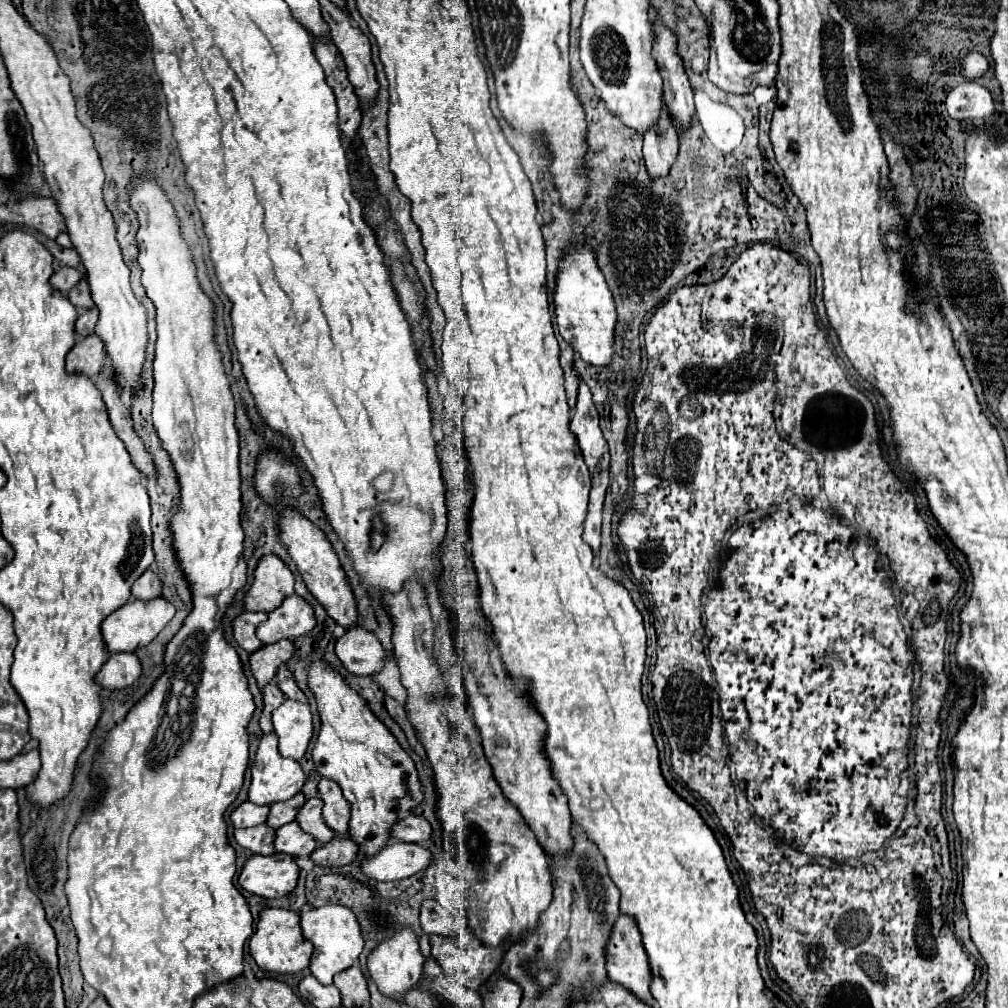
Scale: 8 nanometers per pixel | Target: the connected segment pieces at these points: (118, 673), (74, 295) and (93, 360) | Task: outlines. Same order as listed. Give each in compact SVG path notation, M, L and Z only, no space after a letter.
M112 653L96 675L96 681L104 689L124 689L132 685L140 673L142 665L134 653Z
M84 277L78 281L78 285L74 285L74 287L70 289L70 293L66 293L66 297L68 297L68 301L70 301L74 307L82 307L82 309L94 307L94 301L92 301L90 289L88 289L88 281L86 281Z
M88 335L66 355L66 371L94 377L104 367L104 345L98 335Z

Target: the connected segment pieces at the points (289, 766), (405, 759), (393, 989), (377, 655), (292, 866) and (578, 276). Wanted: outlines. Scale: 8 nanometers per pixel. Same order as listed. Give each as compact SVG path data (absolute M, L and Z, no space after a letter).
M268 733L260 739L256 759L252 765L252 781L248 789L248 801L256 805L270 805L274 801L286 801L294 797L304 785L304 771L298 761L284 759L278 753L278 739Z
M326 659L310 663L308 687L316 697L320 713L320 731L312 749L314 767L322 777L340 785L352 807L350 839L364 847L364 855L374 855L388 843L390 825L410 813L424 797L414 761L378 717L370 713L366 699Z
M408 927L398 929L390 939L378 943L376 949L368 955L368 971L370 971L370 977L376 981L378 989L386 997L396 999L396 1001L400 1001L400 995L406 989L412 989L420 981L420 977L422 977L422 963L424 963L424 957L420 953L418 935L412 929L408 929Z
M360 625L346 629L346 633L336 641L336 655L344 667L356 675L378 673L386 659L386 651L378 637Z
M284 853L252 855L238 877L248 893L272 899L290 893L298 883L298 865Z
M570 245L570 249L566 249L566 257L562 257L562 271L556 281L554 303L558 331L568 345L578 351L588 365L600 369L610 367L614 357L614 327L618 313L614 297L596 265L596 255L590 247Z

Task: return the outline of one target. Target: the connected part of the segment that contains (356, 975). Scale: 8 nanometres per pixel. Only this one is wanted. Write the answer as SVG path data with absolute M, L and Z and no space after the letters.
M352 965L350 969L340 971L334 977L334 985L340 991L342 1005L344 1007L364 1007L368 1005L368 987L366 987L366 977L362 975L358 965Z

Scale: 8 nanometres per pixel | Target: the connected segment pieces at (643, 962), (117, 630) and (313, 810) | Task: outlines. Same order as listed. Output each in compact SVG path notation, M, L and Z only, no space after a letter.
M620 915L618 921L616 921L616 929L612 933L612 939L610 939L610 949L608 949L608 955L610 961L606 965L608 969L608 977L610 981L622 985L624 989L628 989L632 995L636 995L642 1003L646 1003L648 1007L654 1007L654 995L650 991L650 985L652 985L652 973L650 973L650 963L648 963L648 955L646 955L646 949L642 945L642 937L638 933L638 927L634 925L634 919L632 917L626 917L626 915Z
M156 597L150 601L130 599L126 605L122 605L104 619L102 623L104 643L108 651L136 651L140 647L146 647L166 627L166 623L174 617L174 613L176 613L174 605L164 597Z
M312 797L304 803L304 807L298 811L296 815L296 823L310 835L316 837L318 843L326 843L334 837L334 833L326 827L326 823L322 821L322 799L320 797Z

